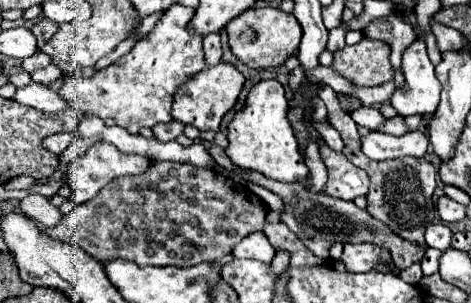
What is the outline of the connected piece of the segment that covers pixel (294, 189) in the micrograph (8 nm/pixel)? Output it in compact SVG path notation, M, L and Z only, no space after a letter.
M240 170L240 172L244 172L244 176L252 184L266 186L274 194L282 196L282 200L286 202L286 212L282 214L282 222L320 258L328 258L328 248L332 242L342 242L342 244L344 242L372 242L372 244L378 244L378 246L390 250L394 266L398 270L404 270L413 263L419 262L424 255L426 248L420 248L411 242L398 238L388 226L384 226L382 222L372 218L366 210L360 210L354 202L344 200L342 206L336 206L336 202L340 202L340 198L332 198L328 194L310 194L300 184L276 182L276 180L262 176L260 172L252 172L252 170Z

